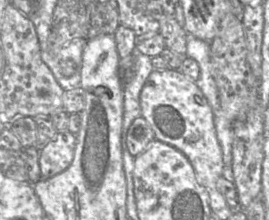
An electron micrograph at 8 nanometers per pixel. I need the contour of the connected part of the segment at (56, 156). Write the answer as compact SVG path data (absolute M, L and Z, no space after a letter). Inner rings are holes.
M69 130L58 132L39 152L41 178L48 179L65 171L75 155L76 136Z

